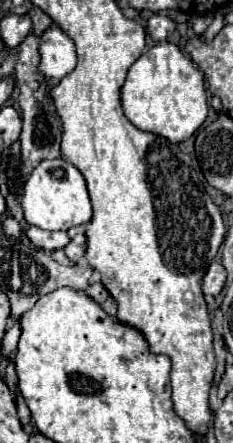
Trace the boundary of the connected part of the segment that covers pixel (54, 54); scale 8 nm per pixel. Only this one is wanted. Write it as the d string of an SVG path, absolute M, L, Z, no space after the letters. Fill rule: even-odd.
M51 25L41 35L39 53L41 53L41 65L39 65L39 69L41 69L41 73L47 79L61 81L77 65L75 43L57 25Z

